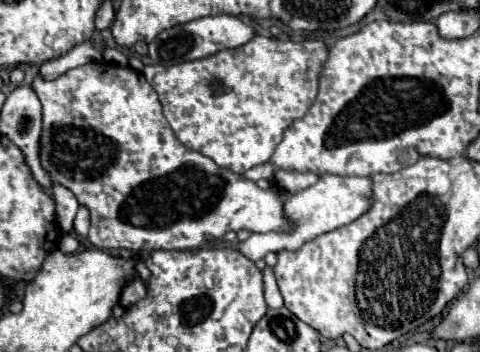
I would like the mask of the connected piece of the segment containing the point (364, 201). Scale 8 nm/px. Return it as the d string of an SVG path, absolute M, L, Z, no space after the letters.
M321 175L319 181L299 193L289 195L283 201L283 215L291 223L291 231L271 231L271 233L251 233L249 239L237 243L237 251L251 261L263 259L267 253L279 251L297 251L303 243L313 241L315 237L329 233L337 227L343 227L357 217L361 217L371 207L371 179L369 177L339 177L339 175Z

